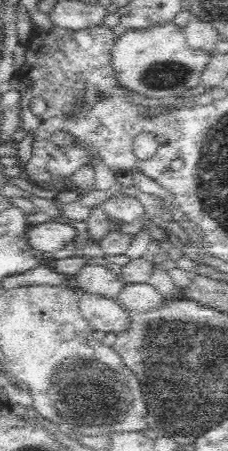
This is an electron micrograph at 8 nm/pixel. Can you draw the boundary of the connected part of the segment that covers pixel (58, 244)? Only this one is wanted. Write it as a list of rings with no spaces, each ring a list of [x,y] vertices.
[[[53,220],[36,224],[27,232],[30,247],[33,247],[33,251],[41,259],[45,254],[62,251],[64,247],[74,242],[74,237],[76,229],[72,224]]]

